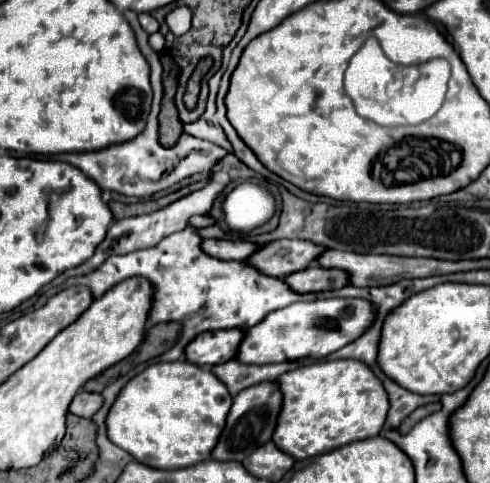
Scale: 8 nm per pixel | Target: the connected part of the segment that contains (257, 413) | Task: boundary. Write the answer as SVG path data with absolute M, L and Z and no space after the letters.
M278 381L258 383L254 387L246 387L246 391L240 391L234 397L232 409L228 413L226 427L224 427L224 431L220 435L220 441L218 441L216 449L212 451L212 459L218 459L218 461L242 461L254 449L268 443L272 439L274 429L276 429L280 409L282 409L282 391L280 391Z

